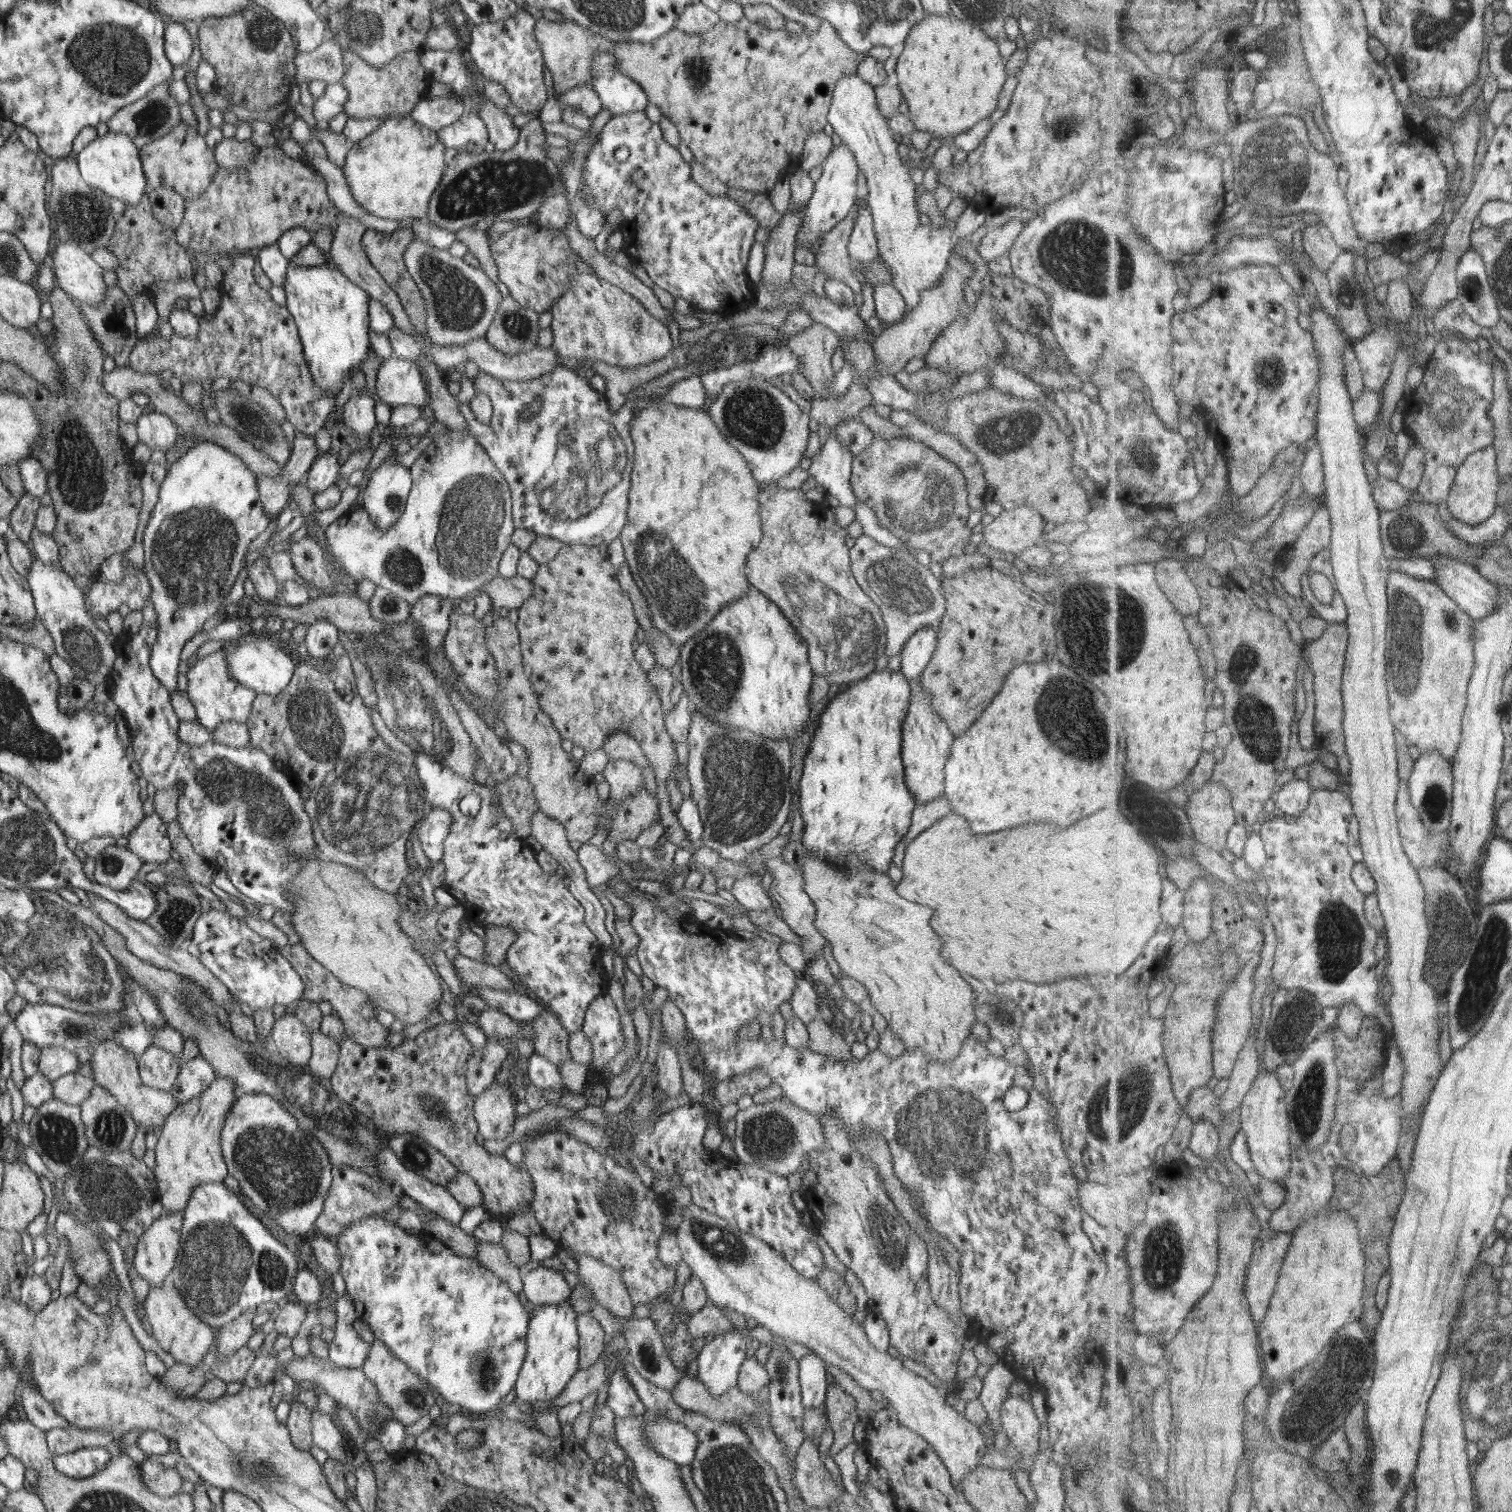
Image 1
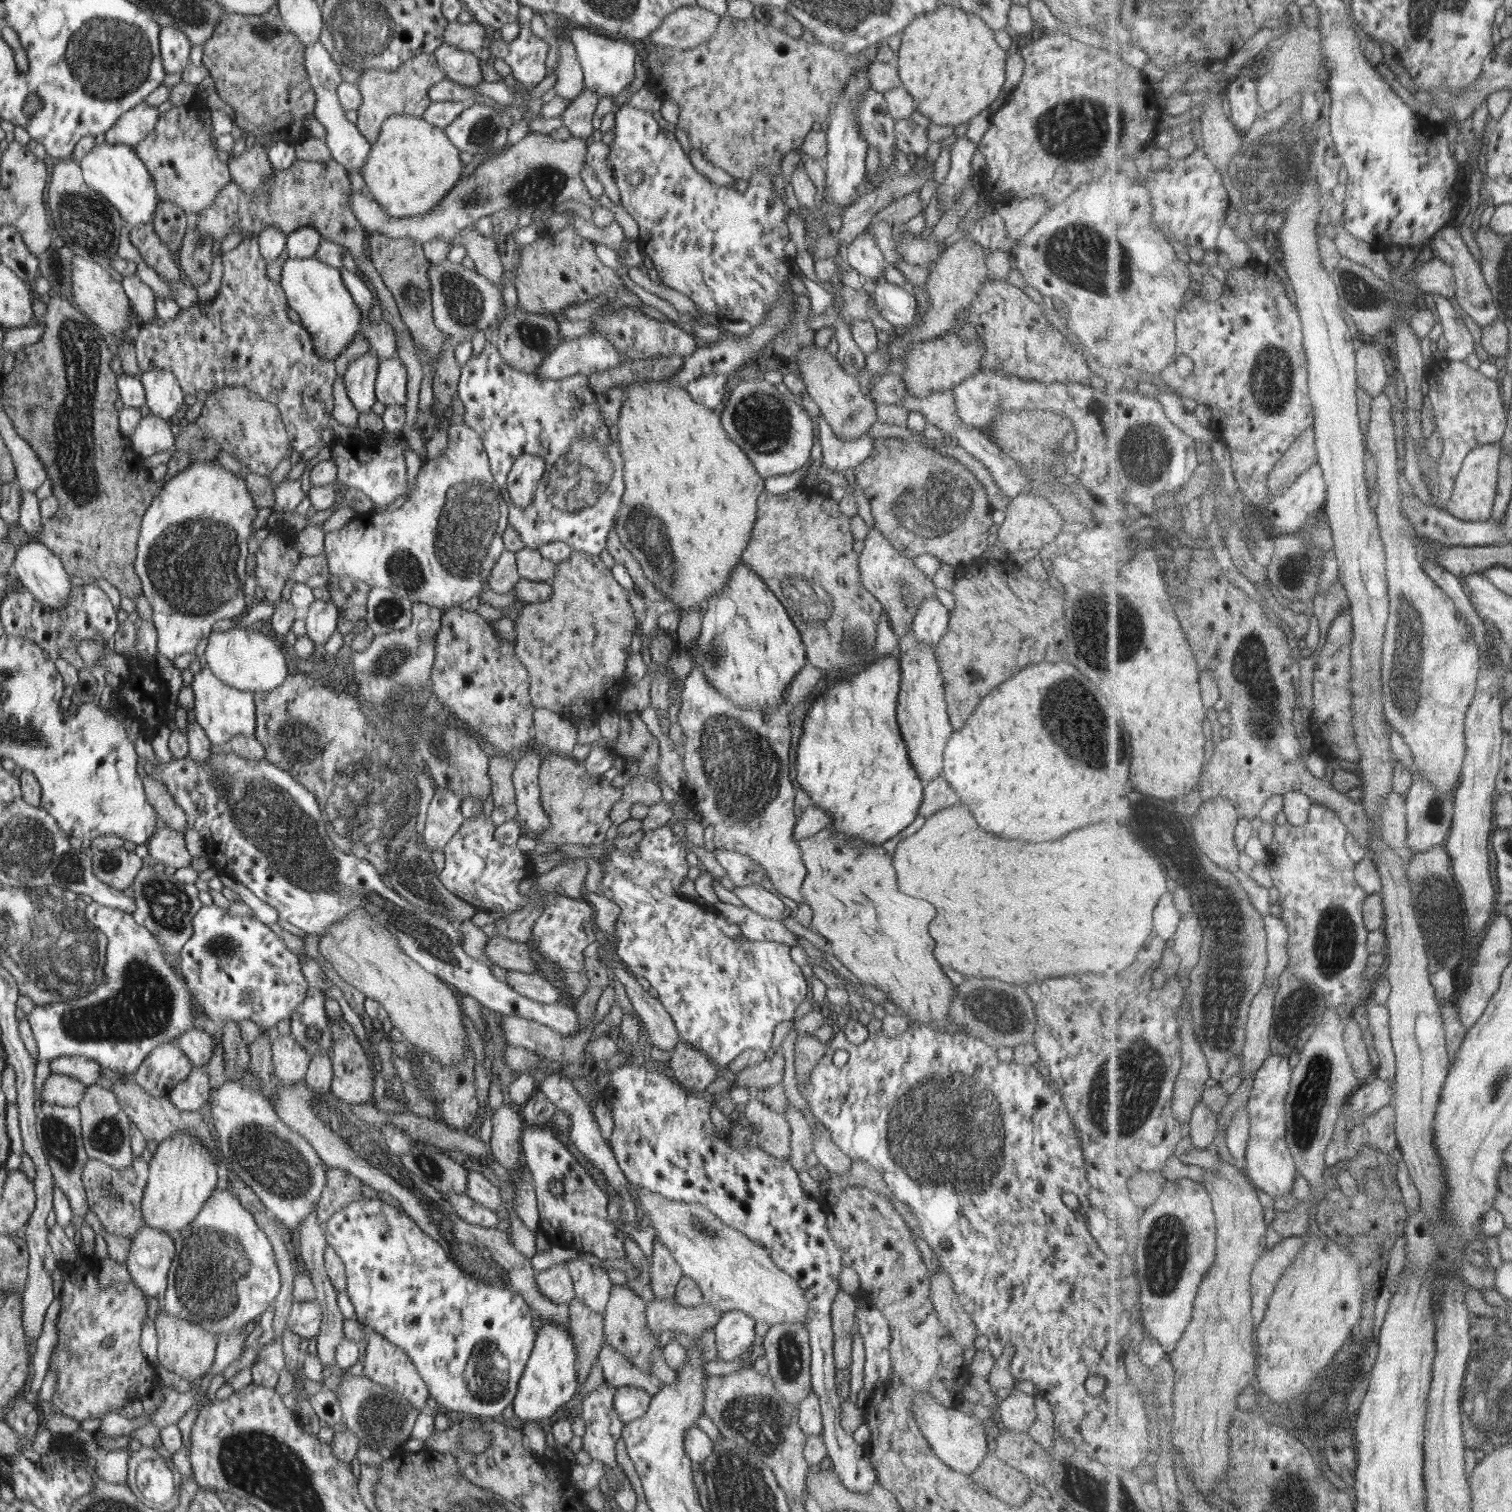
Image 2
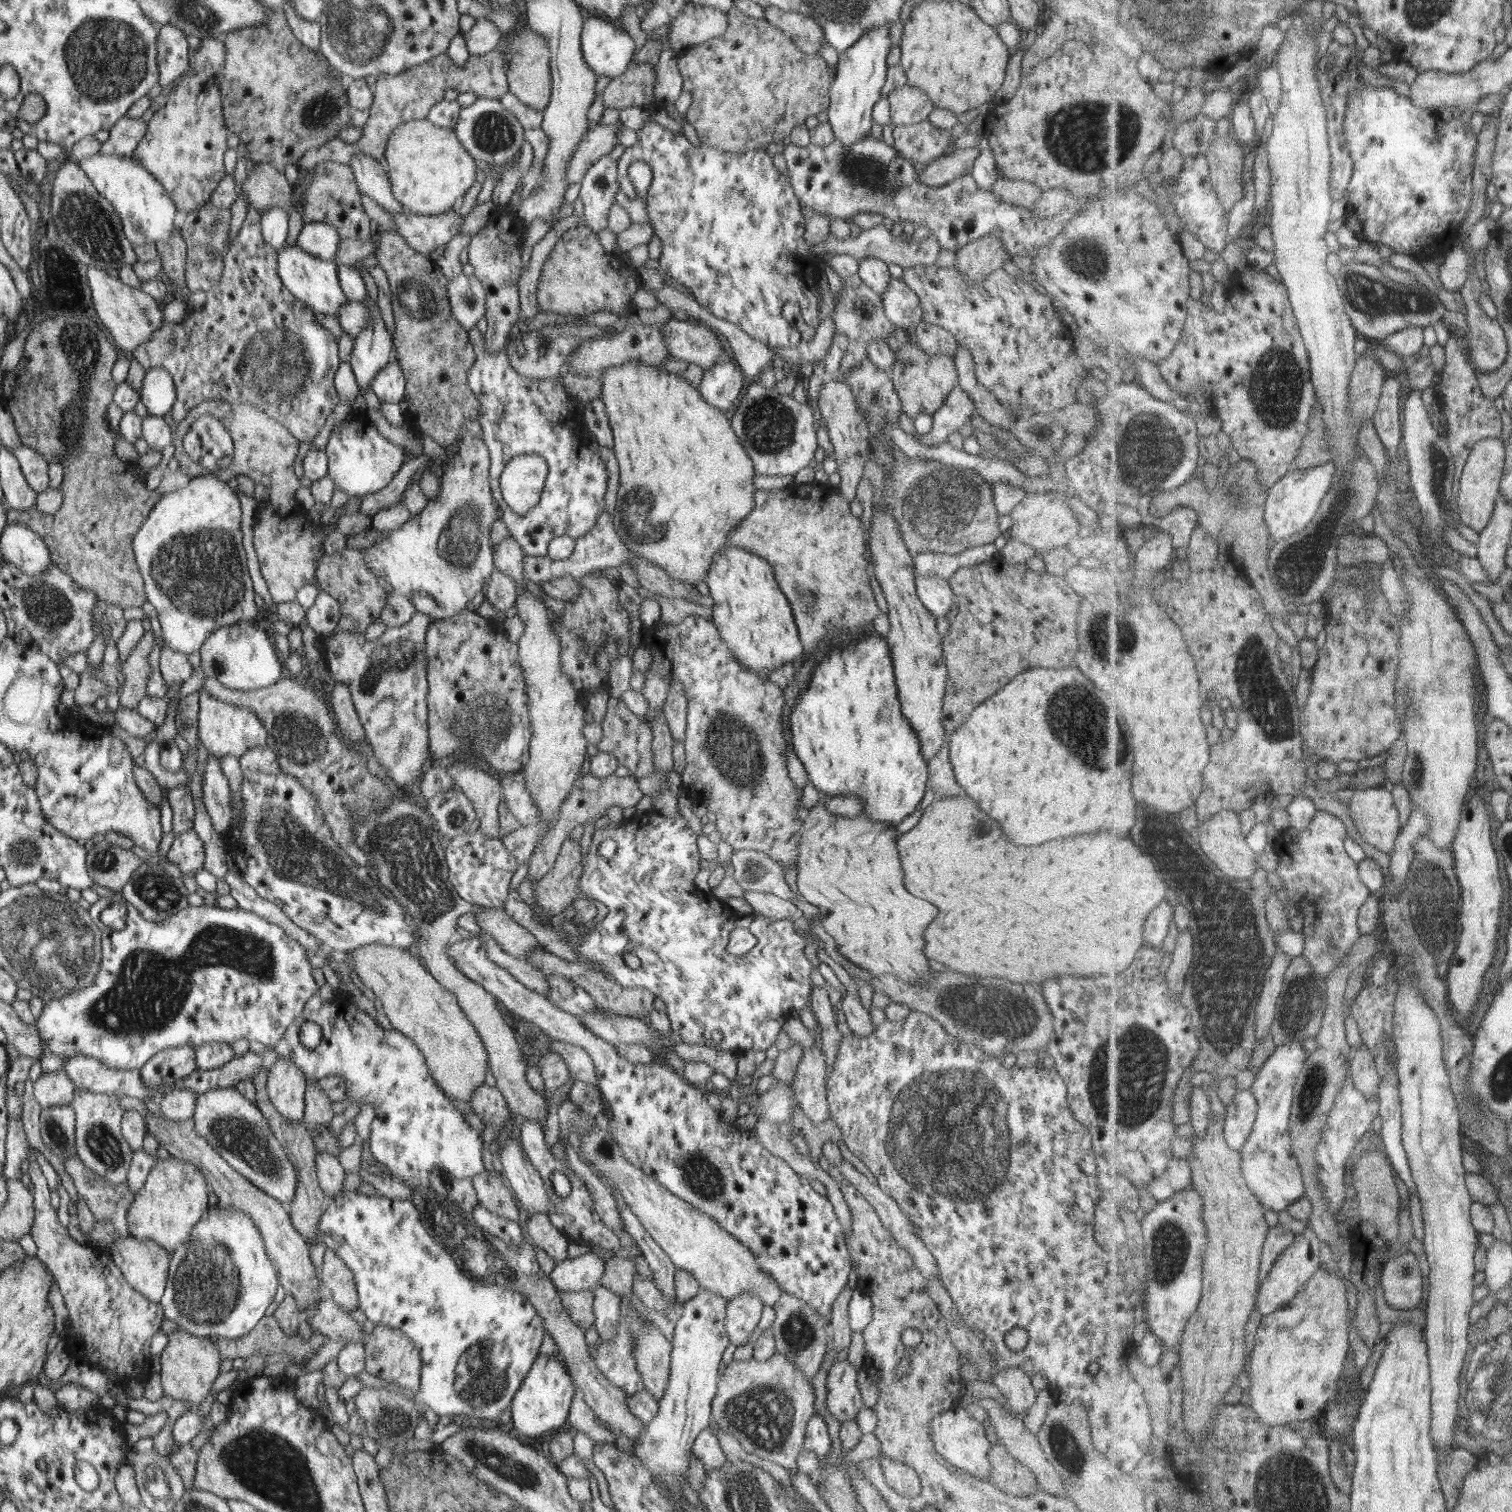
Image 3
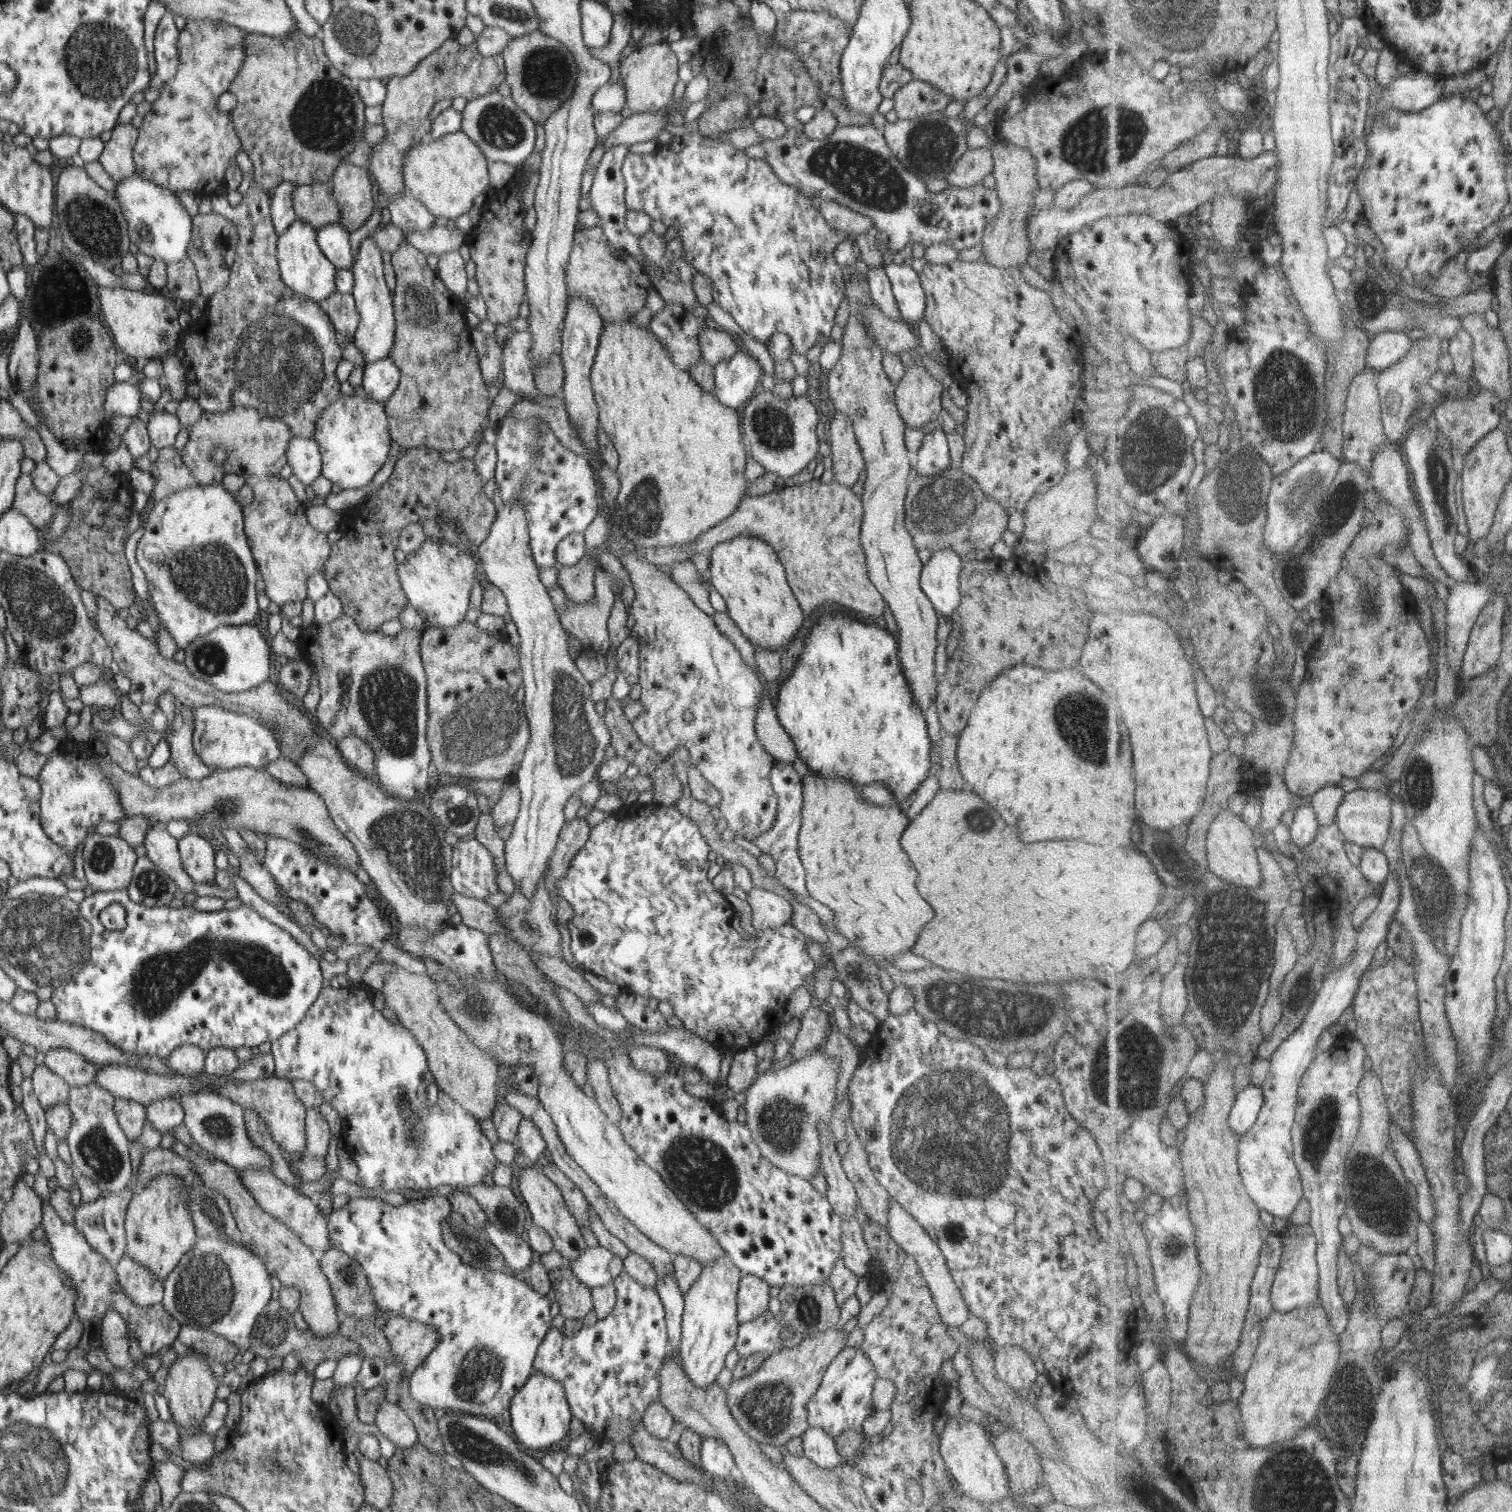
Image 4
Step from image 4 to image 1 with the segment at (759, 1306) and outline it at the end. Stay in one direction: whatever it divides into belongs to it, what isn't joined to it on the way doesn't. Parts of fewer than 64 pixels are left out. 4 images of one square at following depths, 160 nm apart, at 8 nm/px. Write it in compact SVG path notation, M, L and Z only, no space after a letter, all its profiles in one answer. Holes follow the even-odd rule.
M738 1331L717 1332L698 1355L697 1377L705 1382L709 1393L719 1397L737 1384L738 1371L746 1358L749 1339Z

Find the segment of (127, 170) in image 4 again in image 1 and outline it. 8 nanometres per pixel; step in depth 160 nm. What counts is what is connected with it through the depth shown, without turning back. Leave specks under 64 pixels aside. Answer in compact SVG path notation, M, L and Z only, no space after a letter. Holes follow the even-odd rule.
M168 80L166 84L159 84L148 95L144 96L144 98L121 108L112 119L106 122L109 131L112 133L123 133L133 138L139 150L145 147L146 144L153 143L154 140L169 135L177 127L177 124L182 122L180 111L178 111L178 106L181 102L170 91L170 81L173 80Z

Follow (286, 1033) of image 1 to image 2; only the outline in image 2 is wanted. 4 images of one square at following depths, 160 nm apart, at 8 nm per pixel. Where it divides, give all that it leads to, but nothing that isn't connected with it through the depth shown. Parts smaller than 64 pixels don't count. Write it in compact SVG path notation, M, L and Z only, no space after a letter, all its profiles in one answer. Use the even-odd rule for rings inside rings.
M292 1034L279 1035L271 1044L275 1077L281 1084L297 1084L305 1080L311 1056L296 1043Z

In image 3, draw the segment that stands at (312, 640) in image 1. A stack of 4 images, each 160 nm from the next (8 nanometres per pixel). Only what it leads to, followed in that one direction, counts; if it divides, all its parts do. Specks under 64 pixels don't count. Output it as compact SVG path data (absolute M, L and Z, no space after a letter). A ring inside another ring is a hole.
M320 590L315 603L306 610L305 618L312 630L321 636L330 635L336 630L340 616L338 601L327 592Z

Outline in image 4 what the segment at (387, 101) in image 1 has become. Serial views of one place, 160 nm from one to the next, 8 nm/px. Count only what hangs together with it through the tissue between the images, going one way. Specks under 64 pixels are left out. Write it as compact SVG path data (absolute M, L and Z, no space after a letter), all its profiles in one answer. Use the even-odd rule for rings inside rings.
M446 40L437 51L426 56L414 71L407 76L394 76L386 82L387 95L382 103L382 116L386 137L376 145L369 145L373 156L366 164L375 186L385 196L407 193L403 181L403 162L407 152L422 143L430 135L430 111L436 102L444 98L454 99L463 96L470 101L488 93L497 92L498 86L505 81L505 65L501 56L496 61L482 55L476 44L462 48L457 40Z

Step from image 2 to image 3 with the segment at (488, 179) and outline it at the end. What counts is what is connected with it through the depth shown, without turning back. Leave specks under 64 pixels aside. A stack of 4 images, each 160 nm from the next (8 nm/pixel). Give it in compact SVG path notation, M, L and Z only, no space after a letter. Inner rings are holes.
M600 125L592 127L582 141L578 143L576 151L570 157L567 166L567 183L580 183L586 171L600 158L606 156L618 145L618 128L616 125ZM458 207L450 212L426 217L408 212L392 212L391 215L395 220L396 232L414 250L428 257L438 246L446 244L458 234L463 219L457 211Z

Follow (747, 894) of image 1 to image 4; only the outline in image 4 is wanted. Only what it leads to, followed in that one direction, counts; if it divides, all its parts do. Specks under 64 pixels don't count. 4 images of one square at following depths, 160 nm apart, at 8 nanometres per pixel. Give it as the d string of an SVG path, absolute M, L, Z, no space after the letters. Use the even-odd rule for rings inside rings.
M754 886L748 893L751 924L755 929L782 926L797 915L789 899Z

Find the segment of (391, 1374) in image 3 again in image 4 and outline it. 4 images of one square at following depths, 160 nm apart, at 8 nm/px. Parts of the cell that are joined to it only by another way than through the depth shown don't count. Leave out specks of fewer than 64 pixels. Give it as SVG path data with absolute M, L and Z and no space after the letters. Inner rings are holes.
M405 1316L391 1317L382 1331L391 1344L393 1357L403 1364L403 1368L399 1369L408 1377L440 1340L435 1326Z

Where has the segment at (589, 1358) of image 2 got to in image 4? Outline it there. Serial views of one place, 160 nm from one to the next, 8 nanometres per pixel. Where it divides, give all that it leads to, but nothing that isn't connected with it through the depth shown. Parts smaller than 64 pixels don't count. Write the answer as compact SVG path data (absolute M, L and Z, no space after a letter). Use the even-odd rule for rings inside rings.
M568 1264L549 1271L552 1298L560 1304L561 1314L568 1319L583 1319L593 1308L591 1288L583 1285Z

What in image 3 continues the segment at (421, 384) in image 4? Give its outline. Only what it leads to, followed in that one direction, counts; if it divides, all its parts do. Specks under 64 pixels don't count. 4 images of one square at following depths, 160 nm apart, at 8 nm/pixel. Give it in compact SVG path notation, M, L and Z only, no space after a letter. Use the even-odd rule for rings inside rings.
M380 232L379 247L372 259L380 265L391 285L391 305L395 320L393 344L397 361L404 373L405 424L422 436L430 436L440 446L452 449L461 439L466 420L479 418L481 408L478 397L471 391L467 372L474 366L477 354L470 343L468 331L454 318L449 305L447 279L439 267L429 258L414 250L398 232Z

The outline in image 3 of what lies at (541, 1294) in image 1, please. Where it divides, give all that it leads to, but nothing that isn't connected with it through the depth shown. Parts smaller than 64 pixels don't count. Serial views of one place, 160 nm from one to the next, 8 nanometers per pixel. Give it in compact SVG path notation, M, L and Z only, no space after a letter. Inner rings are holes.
M588 1251L556 1264L548 1278L558 1292L595 1290L600 1285L606 1263L598 1254Z

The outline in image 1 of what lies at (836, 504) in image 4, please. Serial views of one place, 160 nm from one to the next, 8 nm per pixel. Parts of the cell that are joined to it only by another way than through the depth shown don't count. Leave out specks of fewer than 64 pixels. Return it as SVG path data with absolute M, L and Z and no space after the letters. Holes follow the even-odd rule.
M774 484L770 487L759 492L757 500L759 502L759 512L762 520L762 540L754 552L748 556L746 563L746 576L752 586L760 588L760 591L767 596L768 599L774 601L780 612L784 614L784 617L791 623L791 626L799 632L799 635L805 640L808 647L809 663L814 674L818 676L825 676L829 684L833 686L834 690L842 689L847 687L849 684L854 684L854 681L862 680L866 675L869 675L875 670L876 660L885 653L886 645L879 645L881 635L884 633L882 629L878 629L876 620L872 618L870 612L874 612L874 616L878 616L878 610L876 604L870 596L868 596L862 587L857 583L857 580L851 572L851 561L849 560L849 549L846 546L846 536L848 531L844 527L836 524L836 517L834 516L833 509L822 504L816 504L808 502L805 498L801 489L796 490L785 490L775 486Z

